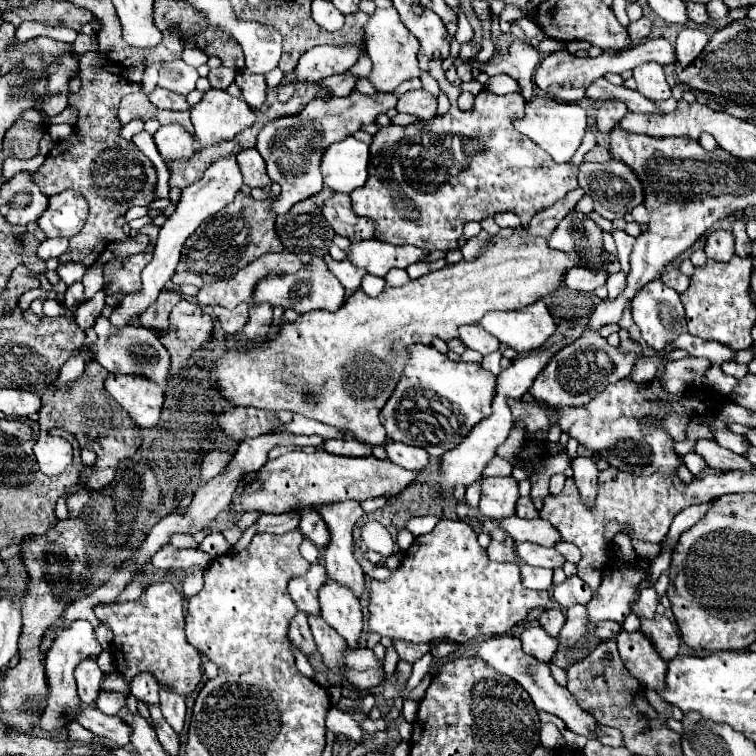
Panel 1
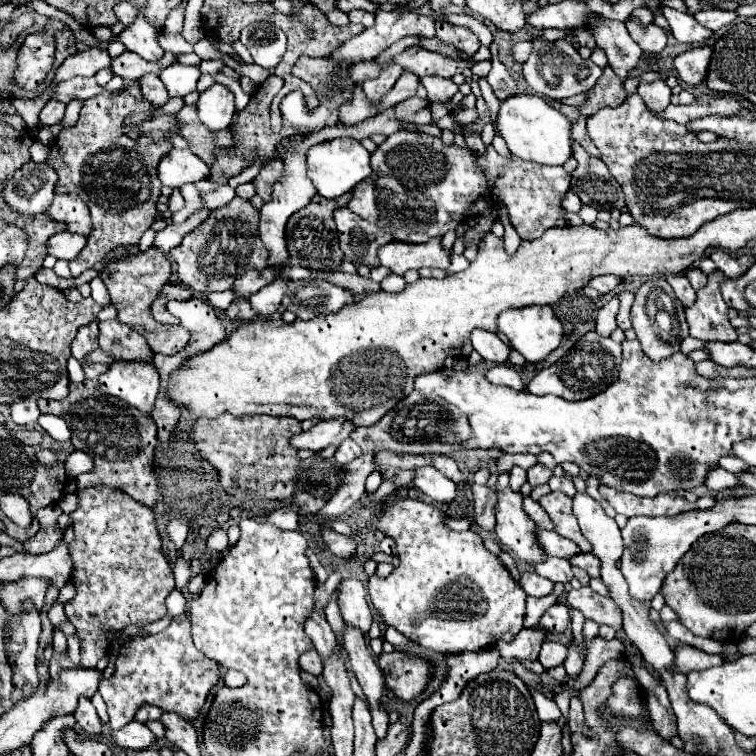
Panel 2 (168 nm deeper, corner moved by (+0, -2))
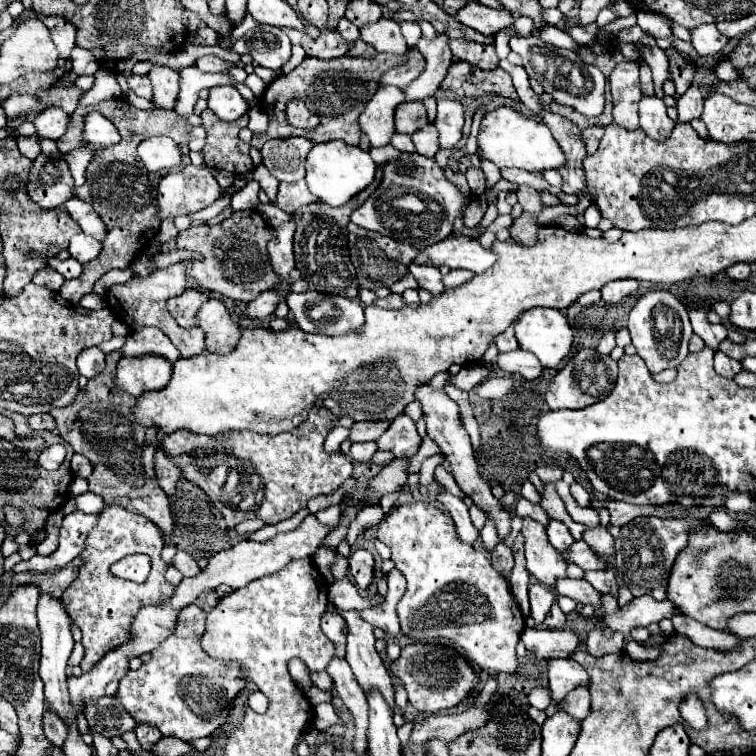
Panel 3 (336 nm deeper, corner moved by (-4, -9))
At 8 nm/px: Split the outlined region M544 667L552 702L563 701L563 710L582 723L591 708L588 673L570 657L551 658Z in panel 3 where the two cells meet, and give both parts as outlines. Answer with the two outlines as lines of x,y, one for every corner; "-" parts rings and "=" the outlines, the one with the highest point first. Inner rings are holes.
570,657
551,658
545,662
544,667
547,667
547,672
544,669
544,674
549,681
552,702
563,701
566,695
578,686
588,686
588,673
582,665
=
578,686
566,695
563,700
563,710
569,714
570,717
582,723
585,717
589,716
591,708
591,697
588,686

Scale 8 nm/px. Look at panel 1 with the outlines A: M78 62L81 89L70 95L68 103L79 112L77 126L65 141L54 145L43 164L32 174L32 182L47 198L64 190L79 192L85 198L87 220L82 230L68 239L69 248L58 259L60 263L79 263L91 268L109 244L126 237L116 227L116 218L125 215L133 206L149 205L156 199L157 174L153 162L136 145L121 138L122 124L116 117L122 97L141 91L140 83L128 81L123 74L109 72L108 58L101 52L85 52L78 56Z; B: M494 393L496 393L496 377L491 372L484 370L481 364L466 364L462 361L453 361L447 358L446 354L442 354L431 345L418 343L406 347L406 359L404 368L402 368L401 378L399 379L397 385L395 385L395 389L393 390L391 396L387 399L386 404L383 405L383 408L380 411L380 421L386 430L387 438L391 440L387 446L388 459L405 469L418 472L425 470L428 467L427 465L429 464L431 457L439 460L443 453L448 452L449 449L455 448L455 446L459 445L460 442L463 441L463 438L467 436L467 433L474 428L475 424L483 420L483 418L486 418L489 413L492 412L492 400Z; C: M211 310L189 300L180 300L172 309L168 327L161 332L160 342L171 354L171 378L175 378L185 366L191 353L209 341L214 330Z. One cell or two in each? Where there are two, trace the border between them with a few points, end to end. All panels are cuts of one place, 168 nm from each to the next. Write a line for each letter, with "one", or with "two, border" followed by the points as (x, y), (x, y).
A: one
B: two, border (391, 441), (398, 440), (419, 445), (430, 457)
C: one

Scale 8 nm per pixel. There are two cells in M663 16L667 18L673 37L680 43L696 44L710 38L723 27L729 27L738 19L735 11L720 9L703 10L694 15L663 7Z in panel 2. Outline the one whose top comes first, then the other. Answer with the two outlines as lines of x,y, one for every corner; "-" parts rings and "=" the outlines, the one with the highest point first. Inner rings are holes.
665,5
663,16
667,18
673,37
680,43
693,45
707,40
714,33
697,22
694,15
688,14
688,12
679,12
=
720,9
703,10
700,13
694,14
697,22
705,28
709,28
712,32
718,32
719,29
723,27
729,27
738,19
737,13
735,11
726,11

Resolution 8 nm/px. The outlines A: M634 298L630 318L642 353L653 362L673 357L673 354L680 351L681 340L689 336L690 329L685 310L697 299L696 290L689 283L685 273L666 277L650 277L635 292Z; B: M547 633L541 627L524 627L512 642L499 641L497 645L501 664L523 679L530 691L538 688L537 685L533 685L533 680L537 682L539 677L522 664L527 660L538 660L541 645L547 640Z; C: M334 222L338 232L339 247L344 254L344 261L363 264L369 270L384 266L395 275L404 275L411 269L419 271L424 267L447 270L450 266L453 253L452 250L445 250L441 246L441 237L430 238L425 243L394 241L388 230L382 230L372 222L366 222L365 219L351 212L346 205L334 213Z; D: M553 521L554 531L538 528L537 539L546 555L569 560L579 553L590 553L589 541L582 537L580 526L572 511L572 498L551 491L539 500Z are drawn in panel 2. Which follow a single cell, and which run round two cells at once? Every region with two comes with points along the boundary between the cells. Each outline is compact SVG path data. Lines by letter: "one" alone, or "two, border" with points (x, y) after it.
A: two, border (666, 277), (666, 281), (672, 288), (677, 300), (686, 308)
B: one
C: two, border (393, 241), (385, 244), (377, 252), (380, 265)
D: two, border (553, 531), (570, 539), (582, 552)

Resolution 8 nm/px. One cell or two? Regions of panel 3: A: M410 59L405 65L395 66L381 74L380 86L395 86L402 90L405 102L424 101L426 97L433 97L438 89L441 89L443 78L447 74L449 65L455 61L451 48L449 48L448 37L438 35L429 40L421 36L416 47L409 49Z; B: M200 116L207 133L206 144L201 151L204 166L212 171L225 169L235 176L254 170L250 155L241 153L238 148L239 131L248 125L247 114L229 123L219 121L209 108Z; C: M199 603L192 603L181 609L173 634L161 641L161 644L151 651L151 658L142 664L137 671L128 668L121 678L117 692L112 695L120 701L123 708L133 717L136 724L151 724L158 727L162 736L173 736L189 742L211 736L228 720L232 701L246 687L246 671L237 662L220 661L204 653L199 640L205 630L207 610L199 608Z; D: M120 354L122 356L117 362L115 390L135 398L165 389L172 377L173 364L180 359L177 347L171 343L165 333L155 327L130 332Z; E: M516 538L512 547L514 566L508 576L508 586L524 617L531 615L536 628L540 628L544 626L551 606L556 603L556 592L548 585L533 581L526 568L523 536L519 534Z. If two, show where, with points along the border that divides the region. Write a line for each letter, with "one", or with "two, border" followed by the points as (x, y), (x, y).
A: two, border (415, 48), (425, 61), (424, 67), (402, 90)
B: one
C: one
D: two, border (121, 356), (136, 357), (145, 354), (159, 354), (172, 364)
E: two, border (533, 581), (527, 588), (530, 614)

